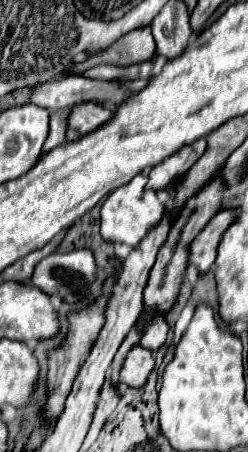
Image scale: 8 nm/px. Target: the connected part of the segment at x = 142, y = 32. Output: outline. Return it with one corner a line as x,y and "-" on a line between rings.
140,27
122,35
116,43
106,47
104,51
92,55
90,59
78,63
70,68
70,75
82,75
83,71
98,65
114,65
114,67
128,67
140,61
148,61
156,51
150,27

